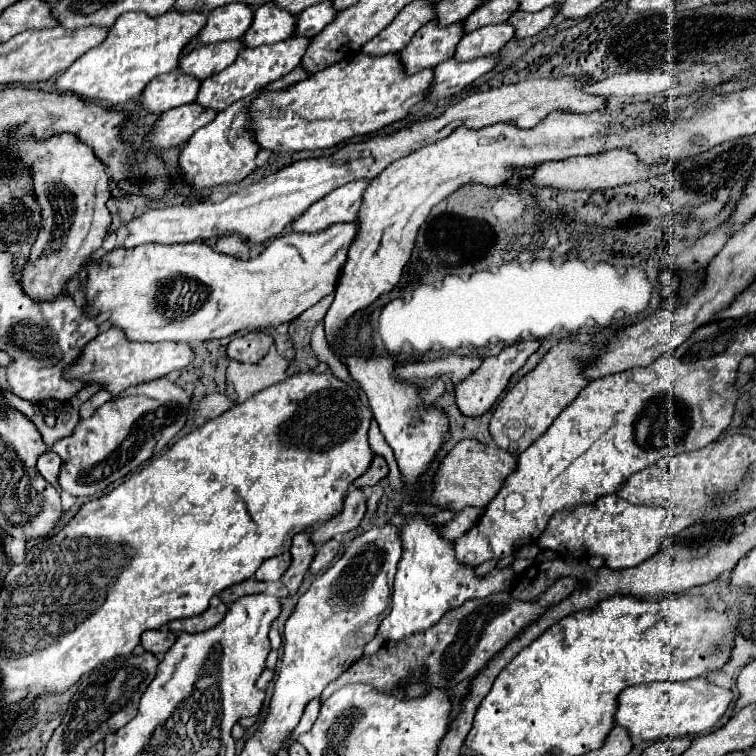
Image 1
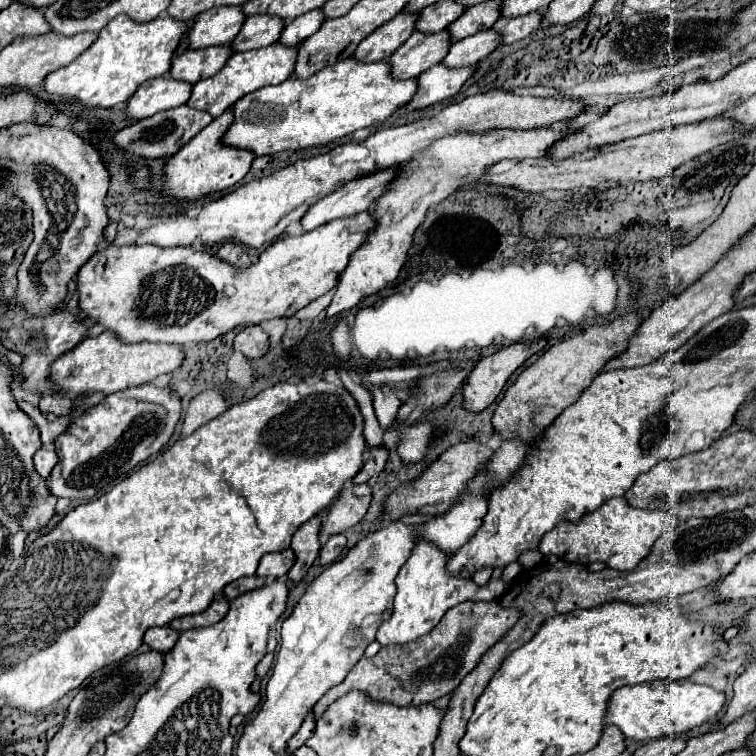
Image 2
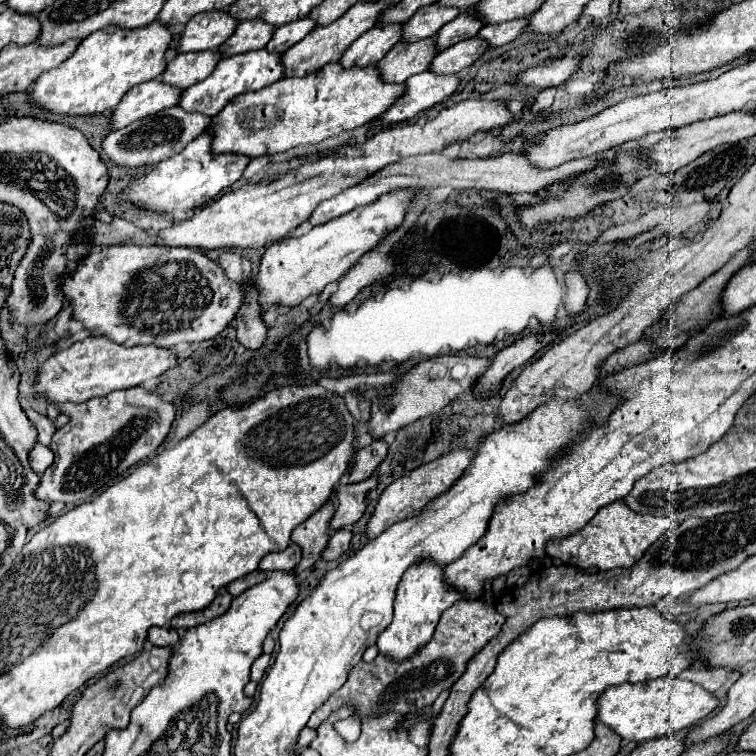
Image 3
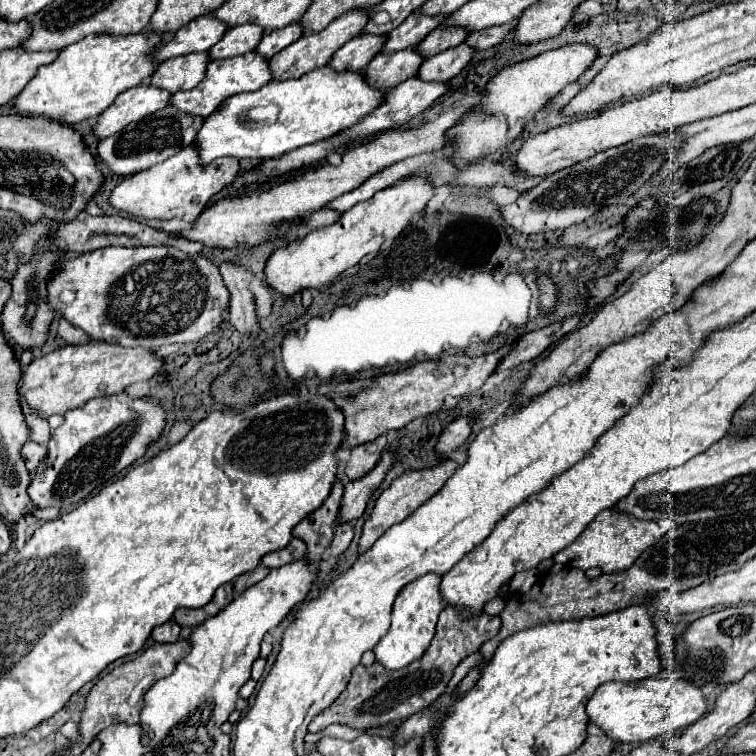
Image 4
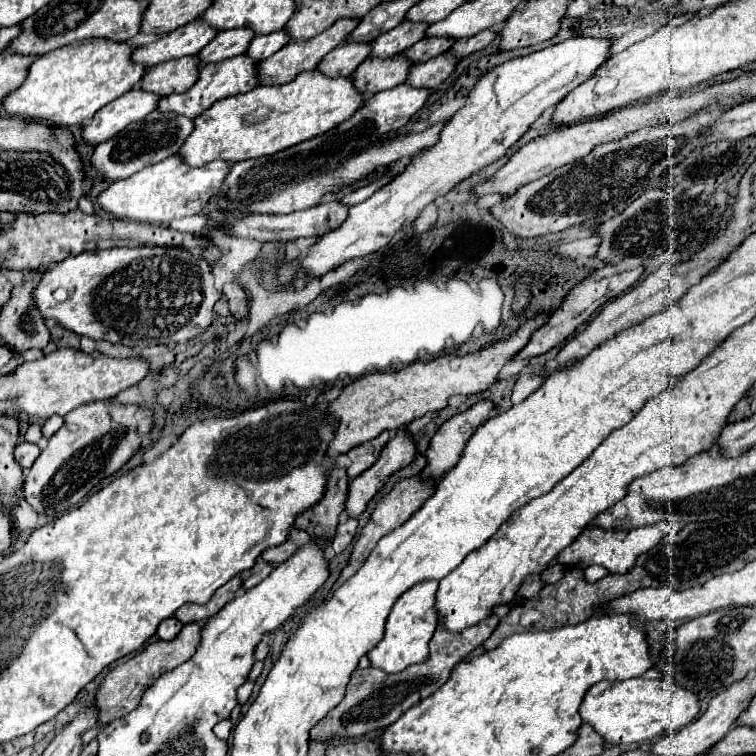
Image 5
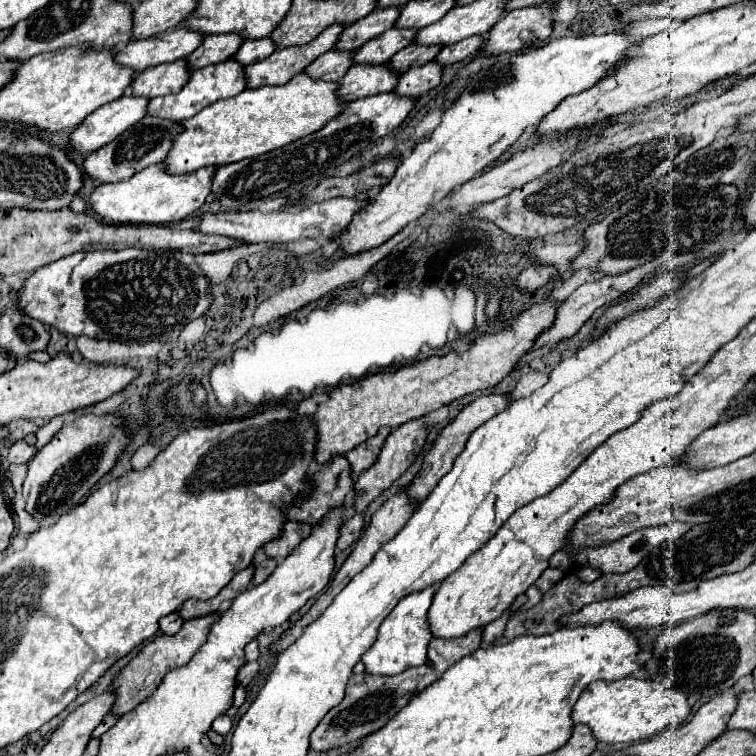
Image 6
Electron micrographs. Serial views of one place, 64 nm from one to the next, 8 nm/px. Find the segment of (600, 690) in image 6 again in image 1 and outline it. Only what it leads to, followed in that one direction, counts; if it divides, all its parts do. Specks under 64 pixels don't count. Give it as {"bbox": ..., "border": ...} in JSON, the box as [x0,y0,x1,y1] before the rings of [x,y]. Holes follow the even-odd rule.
{"bbox":[614,678,732,742],"border":[[[702,678],[678,682],[655,681],[650,684],[630,686],[624,692],[620,692],[614,720],[618,726],[626,728],[632,738],[652,742],[674,736],[700,734],[712,728],[726,712],[730,702],[732,702],[730,690],[718,688]]]}

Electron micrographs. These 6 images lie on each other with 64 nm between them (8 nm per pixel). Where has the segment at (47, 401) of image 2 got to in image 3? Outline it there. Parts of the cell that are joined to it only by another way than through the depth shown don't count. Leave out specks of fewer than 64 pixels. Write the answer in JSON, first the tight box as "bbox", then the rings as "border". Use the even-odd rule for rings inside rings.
{"bbox":[34,388,176,506],"border":[[[142,388],[110,392],[104,398],[92,398],[84,404],[67,402],[60,404],[58,409],[61,414],[70,416],[70,420],[52,436],[50,450],[54,452],[54,462],[40,474],[40,484],[34,496],[48,504],[64,502],[66,506],[90,500],[130,466],[154,454],[160,442],[168,436],[176,414],[172,402],[164,402],[158,394]]]}

